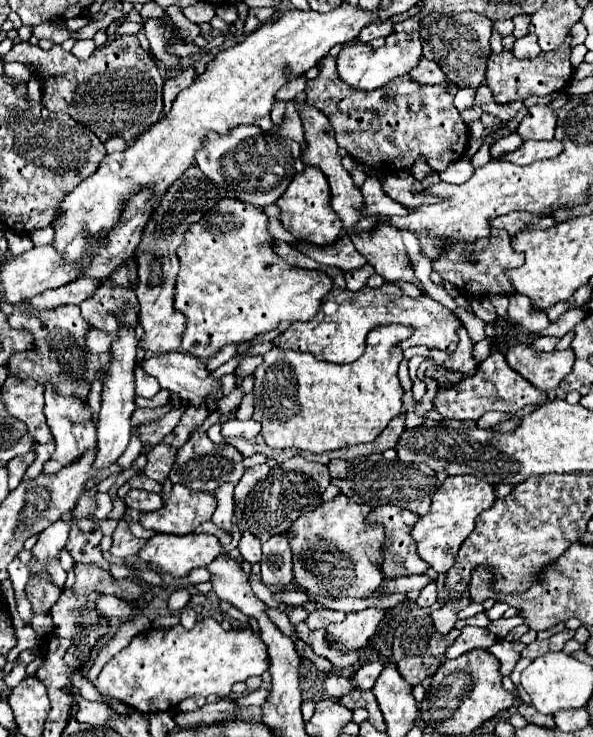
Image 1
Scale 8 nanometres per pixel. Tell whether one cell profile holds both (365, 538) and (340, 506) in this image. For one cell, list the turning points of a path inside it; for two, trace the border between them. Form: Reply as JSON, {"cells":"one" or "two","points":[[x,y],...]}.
{"cells":"one","points":[[347,537]]}

